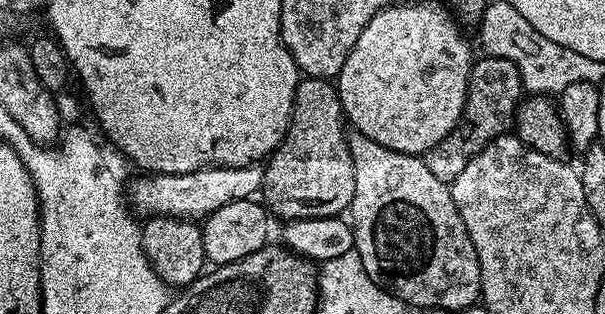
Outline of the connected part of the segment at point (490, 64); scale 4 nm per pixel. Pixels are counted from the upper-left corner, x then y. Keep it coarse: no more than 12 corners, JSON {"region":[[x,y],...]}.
{"region":[[513,62],[471,65],[463,119],[425,153],[448,186],[514,125],[525,96]]}

